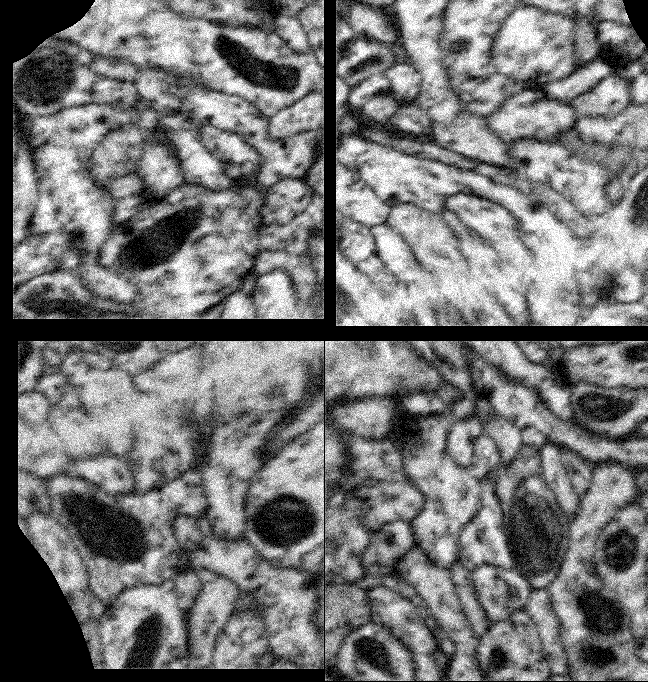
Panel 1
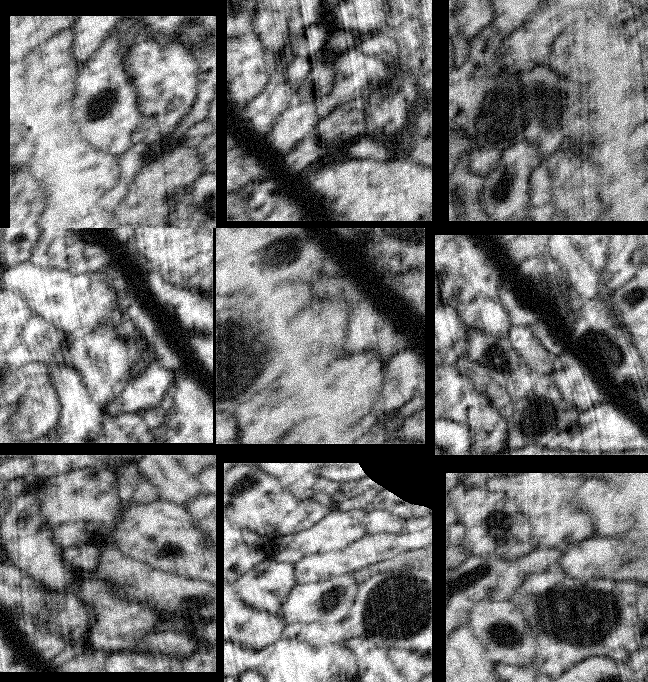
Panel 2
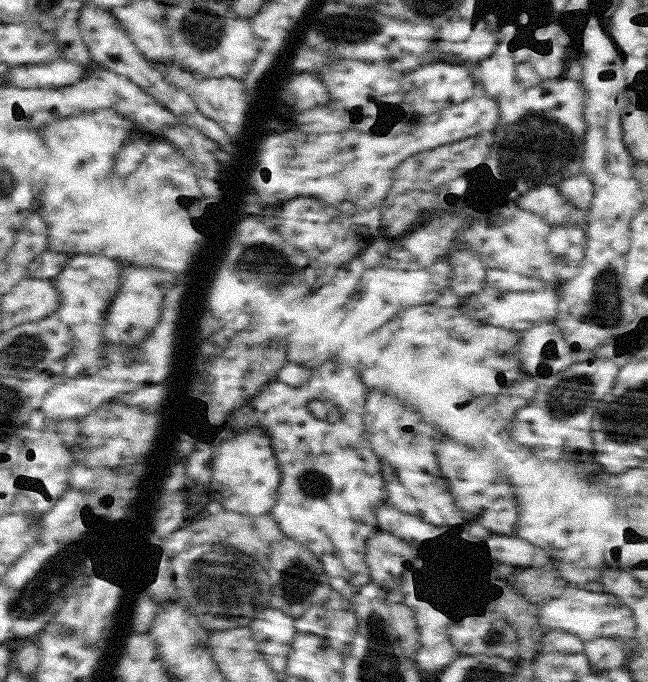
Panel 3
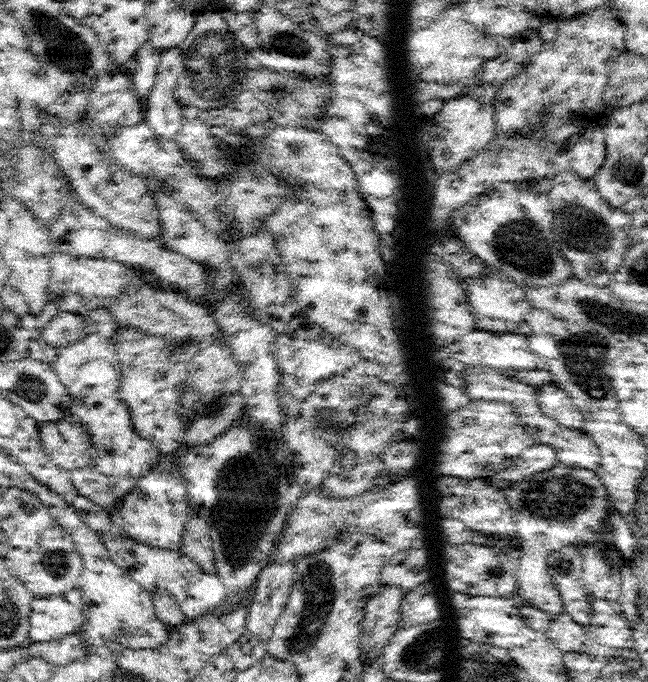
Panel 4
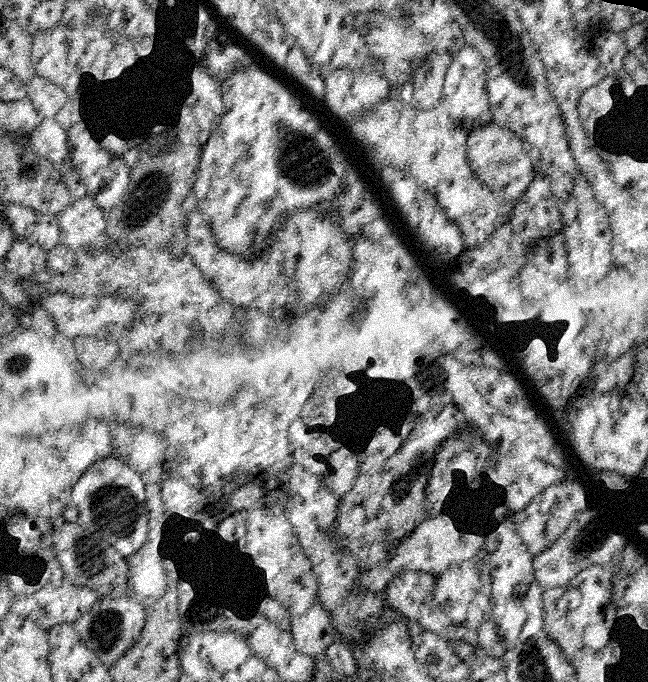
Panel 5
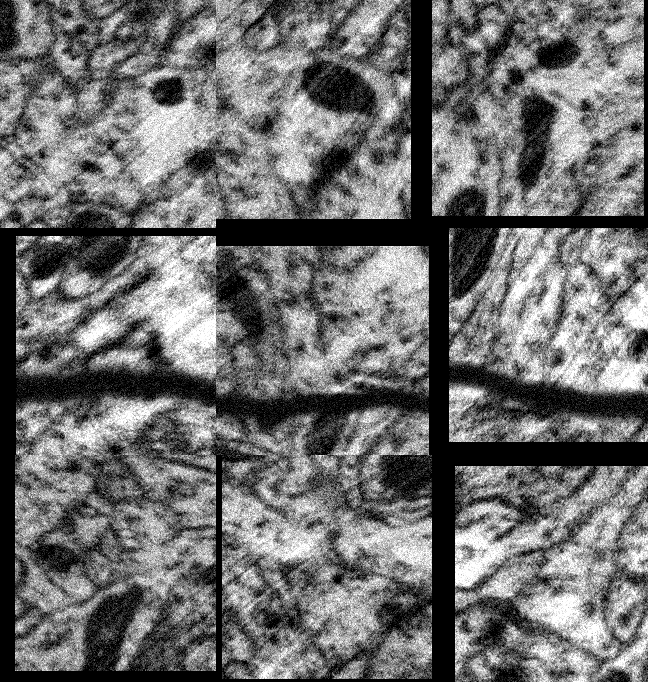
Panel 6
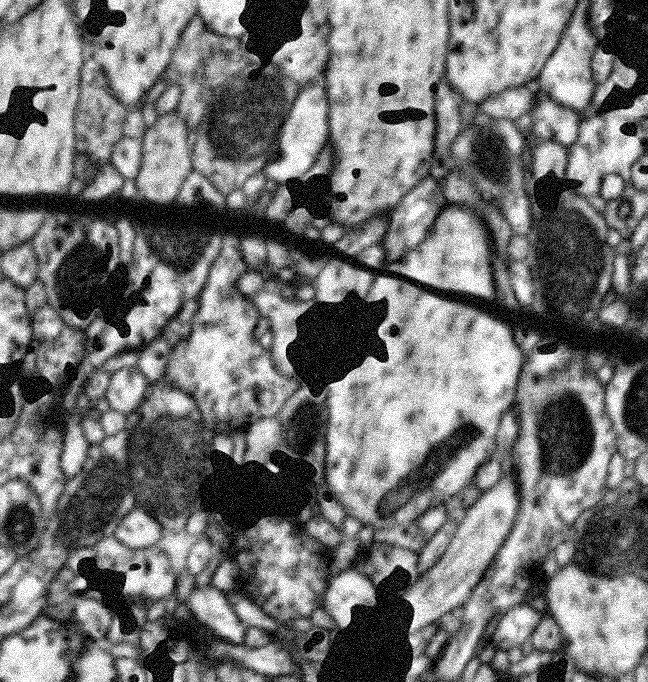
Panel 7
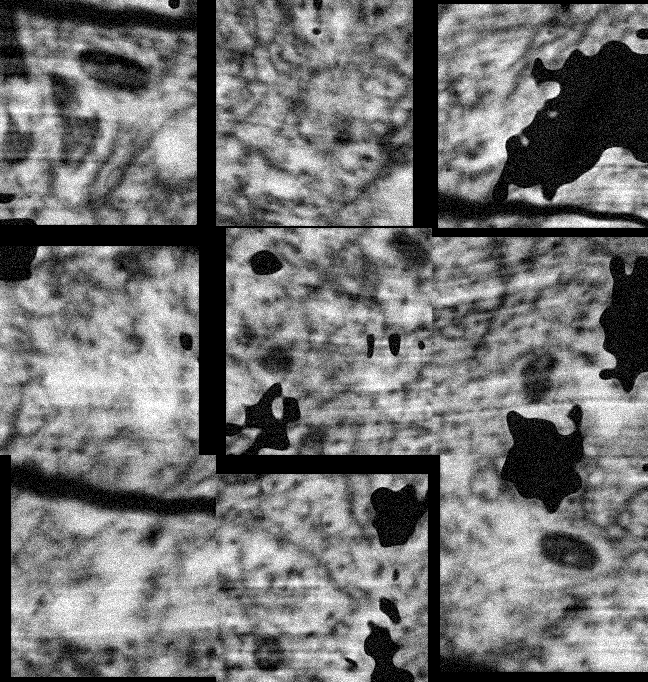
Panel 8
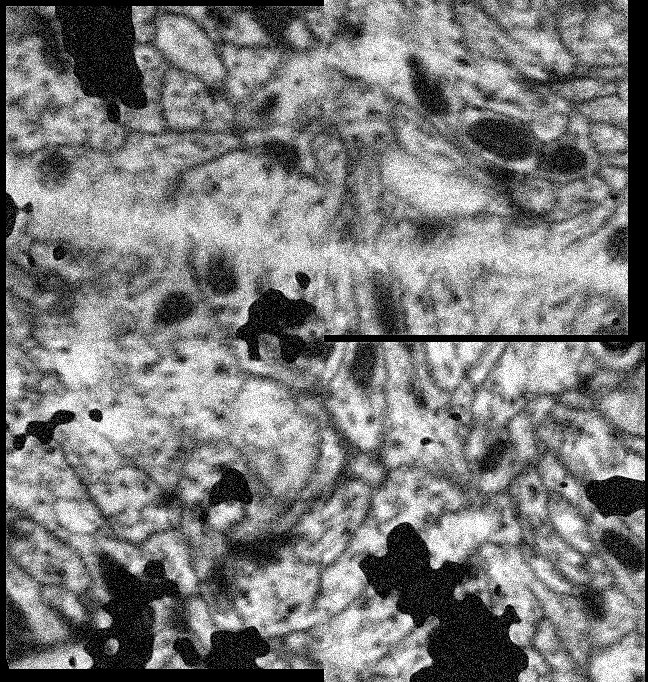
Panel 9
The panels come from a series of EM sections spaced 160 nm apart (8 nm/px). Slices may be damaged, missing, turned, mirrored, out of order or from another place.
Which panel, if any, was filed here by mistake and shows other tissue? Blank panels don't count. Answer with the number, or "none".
7

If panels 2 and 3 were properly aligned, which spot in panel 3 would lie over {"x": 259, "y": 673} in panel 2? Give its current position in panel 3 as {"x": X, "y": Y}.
{"x": 135, "y": 342}

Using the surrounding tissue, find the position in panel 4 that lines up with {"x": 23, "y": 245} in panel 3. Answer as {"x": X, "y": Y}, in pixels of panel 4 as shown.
{"x": 54, "y": 502}

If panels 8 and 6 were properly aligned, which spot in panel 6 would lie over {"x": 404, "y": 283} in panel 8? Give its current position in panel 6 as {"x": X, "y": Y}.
{"x": 186, "y": 478}

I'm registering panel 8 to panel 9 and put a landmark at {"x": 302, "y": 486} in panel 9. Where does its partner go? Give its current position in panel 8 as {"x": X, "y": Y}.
{"x": 166, "y": 207}

